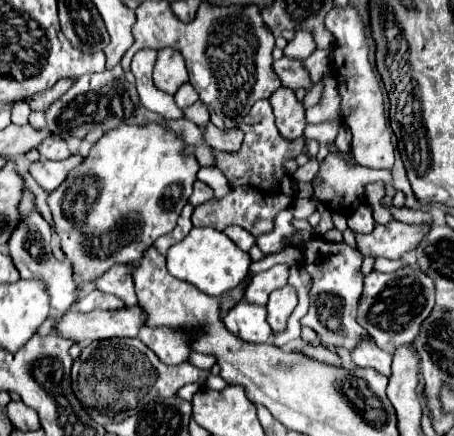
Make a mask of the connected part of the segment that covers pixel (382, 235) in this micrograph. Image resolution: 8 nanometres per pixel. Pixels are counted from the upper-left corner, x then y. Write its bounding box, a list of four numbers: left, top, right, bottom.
[356,221,428,259]

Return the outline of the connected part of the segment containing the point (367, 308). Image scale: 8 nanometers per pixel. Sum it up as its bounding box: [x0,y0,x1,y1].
[358,265,434,353]

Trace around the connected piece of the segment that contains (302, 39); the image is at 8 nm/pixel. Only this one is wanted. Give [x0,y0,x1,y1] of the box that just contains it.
[284,31,316,61]

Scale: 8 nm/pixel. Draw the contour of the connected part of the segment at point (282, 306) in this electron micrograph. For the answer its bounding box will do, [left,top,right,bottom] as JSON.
[266,285,298,333]

